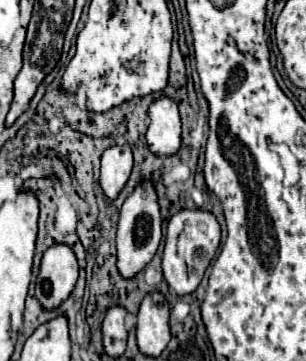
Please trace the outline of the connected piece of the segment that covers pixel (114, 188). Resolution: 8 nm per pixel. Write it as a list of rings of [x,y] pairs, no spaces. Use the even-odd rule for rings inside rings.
[[[115,145],[101,157],[99,183],[109,201],[113,201],[125,187],[133,169],[133,155],[129,145]]]

